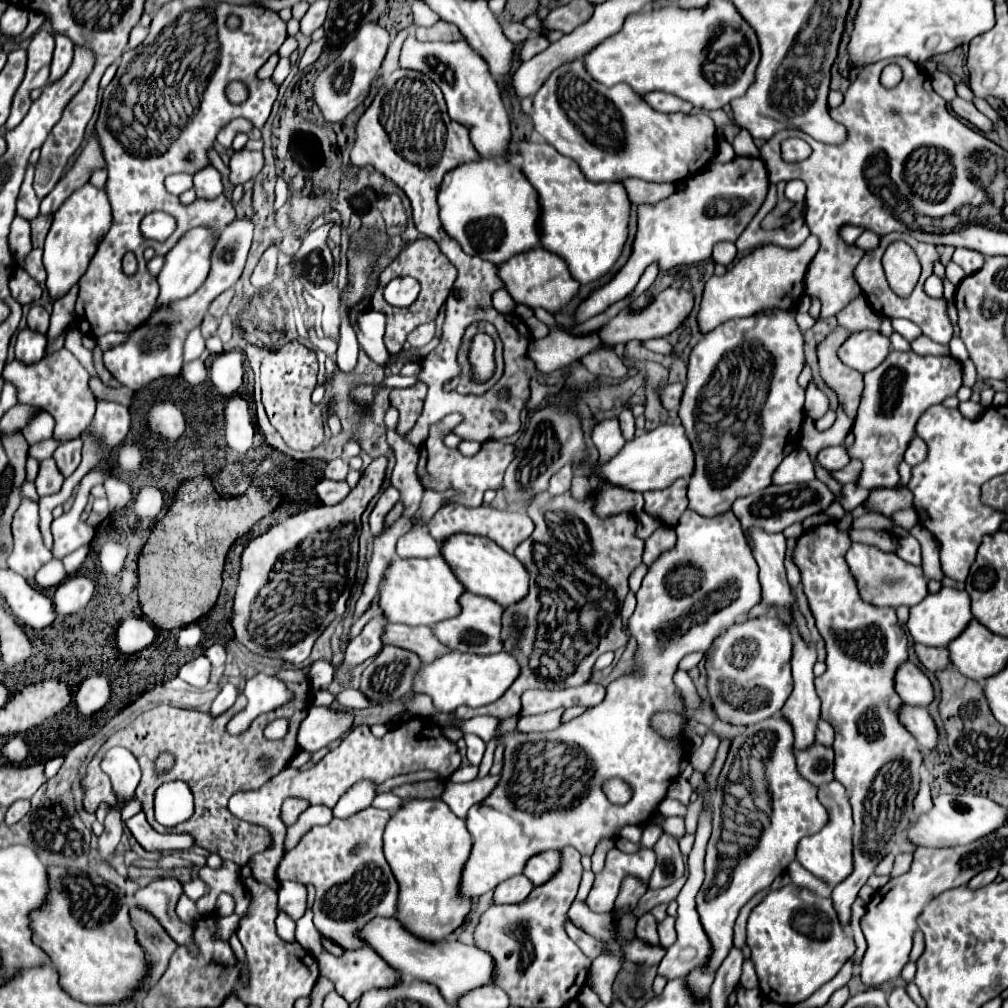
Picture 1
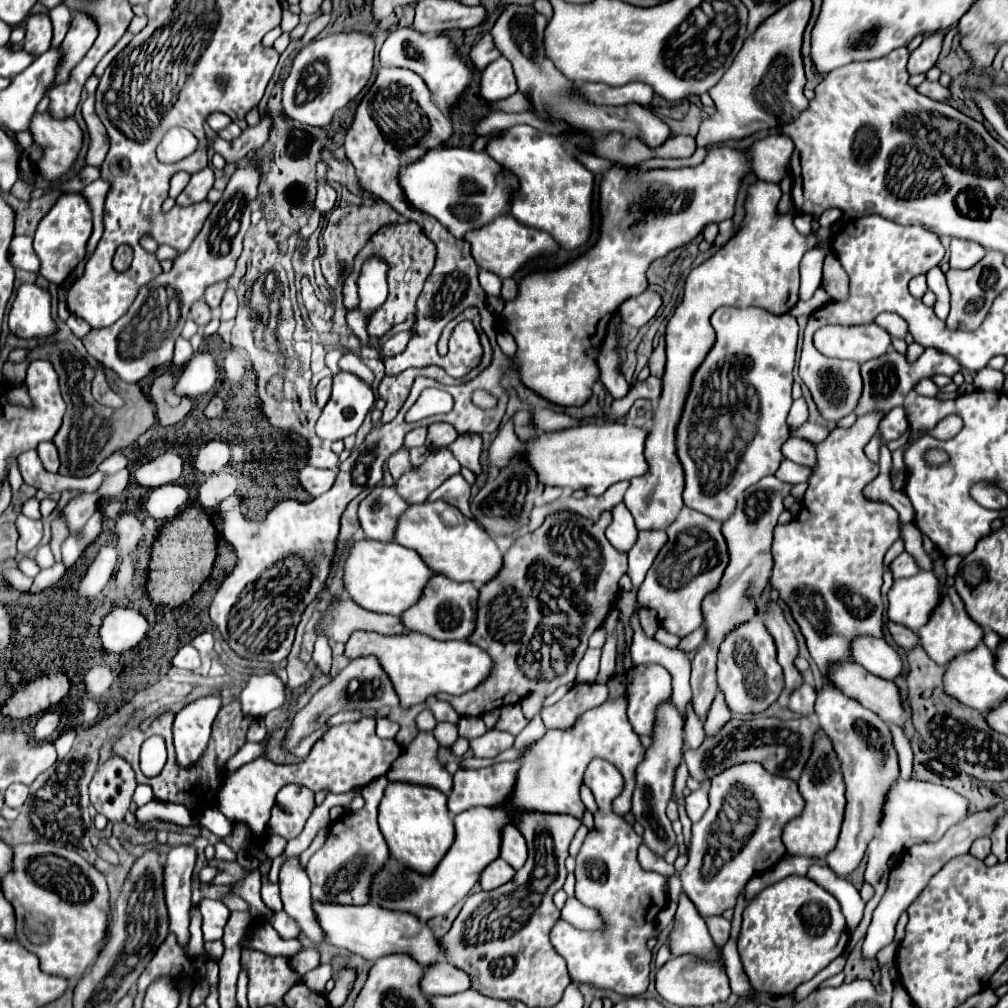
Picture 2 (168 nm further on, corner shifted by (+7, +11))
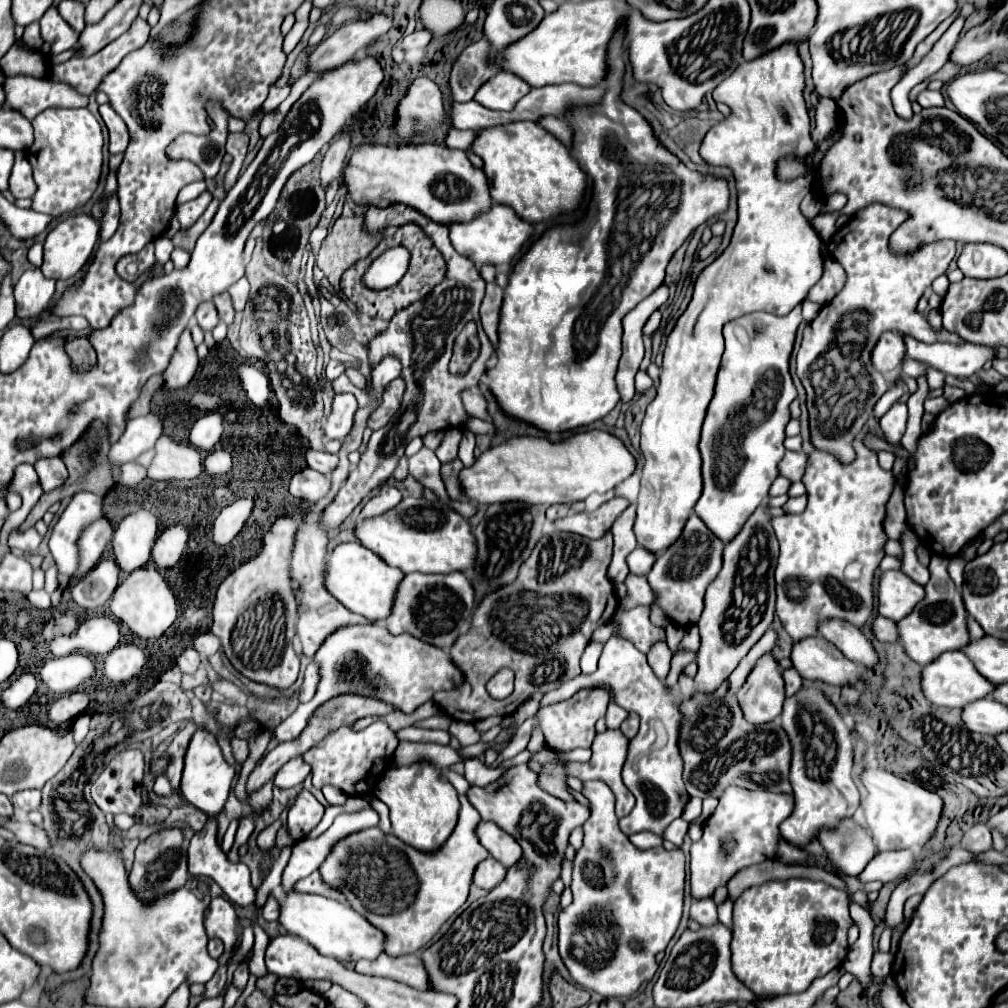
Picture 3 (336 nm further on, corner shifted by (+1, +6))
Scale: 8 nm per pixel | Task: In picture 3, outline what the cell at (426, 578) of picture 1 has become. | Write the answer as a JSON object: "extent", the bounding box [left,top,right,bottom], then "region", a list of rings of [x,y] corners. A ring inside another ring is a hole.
{"extent":[326,542,404,620],"region":[[[358,542],[340,544],[328,556],[328,568],[326,568],[328,592],[334,598],[338,598],[348,610],[362,614],[368,620],[386,620],[390,616],[394,598],[402,580],[404,580],[404,574],[400,568],[386,564],[376,552],[370,552],[366,546]]]}

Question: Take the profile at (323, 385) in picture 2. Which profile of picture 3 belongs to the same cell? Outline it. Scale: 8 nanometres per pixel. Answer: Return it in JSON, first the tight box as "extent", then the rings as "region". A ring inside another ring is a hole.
{"extent":[324,359,346,381],"region":[[[331,359],[324,370],[324,374],[328,380],[333,381],[344,373],[345,369],[346,367],[341,361]]]}

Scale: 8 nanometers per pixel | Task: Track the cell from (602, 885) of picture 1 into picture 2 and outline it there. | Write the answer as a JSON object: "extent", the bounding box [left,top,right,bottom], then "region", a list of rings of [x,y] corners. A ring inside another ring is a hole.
{"extent":[550,759,668,997],"region":[[[594,759],[586,773],[584,773],[584,783],[590,787],[594,799],[596,799],[596,805],[598,805],[598,811],[594,813],[594,829],[588,831],[586,835],[586,841],[580,849],[580,853],[576,855],[576,869],[574,869],[574,875],[576,875],[576,899],[580,903],[584,903],[586,907],[592,907],[596,909],[600,915],[602,915],[602,921],[604,921],[604,931],[582,931],[582,929],[576,929],[572,925],[568,925],[566,921],[558,921],[556,927],[552,929],[552,935],[550,935],[550,943],[556,951],[560,951],[560,955],[564,957],[566,961],[566,967],[568,967],[568,975],[572,981],[578,981],[578,983],[590,983],[594,987],[600,987],[600,989],[612,989],[620,995],[626,995],[626,997],[634,997],[634,995],[642,995],[648,987],[648,975],[650,975],[650,961],[652,961],[652,953],[648,951],[646,947],[646,941],[648,939],[658,939],[660,935],[660,929],[656,927],[656,917],[660,913],[660,909],[664,907],[666,903],[666,883],[668,883],[668,877],[666,875],[658,875],[658,873],[648,873],[644,871],[640,865],[638,865],[638,847],[642,845],[642,837],[634,833],[632,825],[616,815],[612,811],[612,801],[620,795],[622,787],[624,787],[624,781],[622,781],[622,775],[616,771],[616,767],[612,767],[608,761],[604,759]],[[592,861],[598,861],[604,865],[604,873],[600,875],[600,879],[594,879],[590,875],[590,863]]]}

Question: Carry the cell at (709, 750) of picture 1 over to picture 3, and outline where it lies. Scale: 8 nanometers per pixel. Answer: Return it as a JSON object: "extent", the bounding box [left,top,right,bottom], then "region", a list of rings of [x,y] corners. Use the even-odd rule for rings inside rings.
{"extent":[694,502,780,694],"region":[[[764,502],[752,512],[742,530],[724,546],[724,566],[706,590],[706,606],[696,624],[700,630],[700,648],[698,674],[694,682],[700,694],[714,694],[772,624],[778,552],[780,546],[772,528],[772,516]]]}

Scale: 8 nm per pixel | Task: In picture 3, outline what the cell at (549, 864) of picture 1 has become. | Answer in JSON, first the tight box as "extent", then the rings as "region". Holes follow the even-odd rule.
{"extent":[478,822,522,868],"region":[[[480,822],[478,838],[480,838],[482,846],[490,852],[490,856],[494,856],[506,868],[510,868],[510,866],[518,864],[518,860],[522,860],[522,846],[518,846],[516,838],[510,836],[508,832],[504,832],[502,828],[498,828],[496,824]]]}

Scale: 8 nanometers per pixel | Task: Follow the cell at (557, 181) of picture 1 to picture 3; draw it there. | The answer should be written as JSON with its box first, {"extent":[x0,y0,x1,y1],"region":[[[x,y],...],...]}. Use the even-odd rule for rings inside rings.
{"extent":[470,122,586,224],"region":[[[510,122],[486,128],[478,134],[470,150],[484,160],[492,202],[510,206],[530,224],[550,222],[552,218],[572,214],[582,204],[586,174],[570,156],[568,148],[558,138],[550,136],[550,132],[540,124]]]}

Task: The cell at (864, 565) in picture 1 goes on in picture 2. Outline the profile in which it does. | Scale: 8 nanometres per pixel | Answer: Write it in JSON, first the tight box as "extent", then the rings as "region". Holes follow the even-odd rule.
{"extent":[892,553,920,579],"region":[[[900,553],[892,563],[892,573],[894,573],[894,579],[900,579],[900,577],[912,577],[920,571],[920,567],[916,565],[914,557],[908,555],[908,553]]]}

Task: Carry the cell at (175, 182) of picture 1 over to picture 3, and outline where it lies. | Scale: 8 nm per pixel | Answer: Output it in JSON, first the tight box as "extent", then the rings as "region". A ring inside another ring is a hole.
{"extent":[176,182,206,206],"region":[[[192,182],[192,184],[186,184],[186,186],[180,190],[176,204],[180,206],[180,204],[192,200],[192,198],[198,198],[204,190],[206,190],[206,184],[204,184],[204,182]]]}

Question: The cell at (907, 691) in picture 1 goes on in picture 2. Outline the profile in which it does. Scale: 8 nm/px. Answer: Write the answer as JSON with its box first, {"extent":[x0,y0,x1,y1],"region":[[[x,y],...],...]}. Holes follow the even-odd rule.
{"extent":[850,637,902,679],"region":[[[854,637],[850,643],[850,655],[854,663],[862,665],[876,677],[894,679],[902,673],[902,659],[900,655],[884,641],[876,637]]]}

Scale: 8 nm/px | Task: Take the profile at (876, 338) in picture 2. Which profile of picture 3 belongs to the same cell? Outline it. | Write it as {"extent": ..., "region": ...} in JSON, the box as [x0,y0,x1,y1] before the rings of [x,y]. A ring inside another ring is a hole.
{"extent":[872,332,906,374],"region":[[[884,332],[872,350],[872,364],[882,374],[892,374],[906,356],[904,340],[898,332]]]}

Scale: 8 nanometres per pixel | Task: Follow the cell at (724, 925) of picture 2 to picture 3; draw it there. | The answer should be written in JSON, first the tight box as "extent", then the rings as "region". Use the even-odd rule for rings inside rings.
{"extent":[690,900,720,926],"region":[[[696,900],[690,908],[690,918],[700,926],[714,926],[720,922],[714,900]]]}

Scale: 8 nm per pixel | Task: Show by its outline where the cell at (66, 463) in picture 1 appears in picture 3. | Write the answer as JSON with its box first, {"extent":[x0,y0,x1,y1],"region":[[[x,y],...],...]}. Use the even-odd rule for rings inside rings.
{"extent":[34,456,68,492],"region":[[[60,456],[42,458],[42,460],[38,460],[34,464],[34,468],[38,472],[38,478],[40,478],[40,484],[42,484],[44,492],[52,490],[52,488],[56,488],[60,484],[64,484],[66,478],[68,478],[68,470],[66,470],[66,466],[64,466],[64,462],[62,462]]]}

